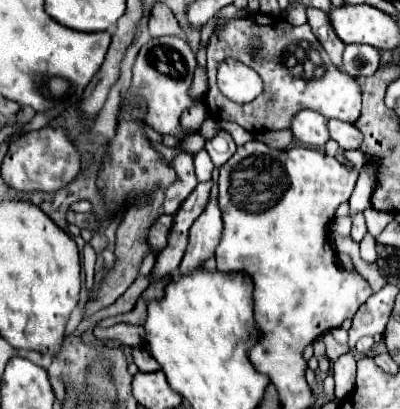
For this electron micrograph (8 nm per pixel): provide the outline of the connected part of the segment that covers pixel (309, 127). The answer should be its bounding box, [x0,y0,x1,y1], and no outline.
[292,111,328,149]

